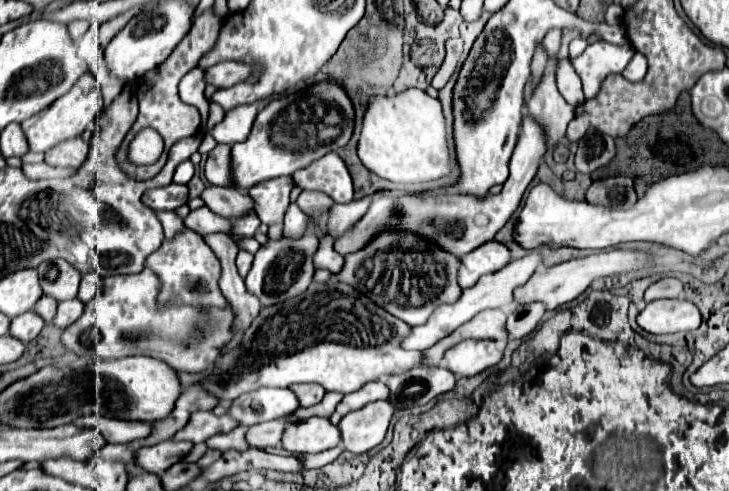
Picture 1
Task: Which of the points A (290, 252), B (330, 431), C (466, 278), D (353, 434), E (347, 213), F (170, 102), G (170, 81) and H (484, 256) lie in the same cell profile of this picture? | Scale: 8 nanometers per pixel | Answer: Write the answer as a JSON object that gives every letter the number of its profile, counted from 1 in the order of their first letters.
{"A":1,"B":2,"C":3,"D":4,"E":5,"F":6,"G":6,"H":3}

